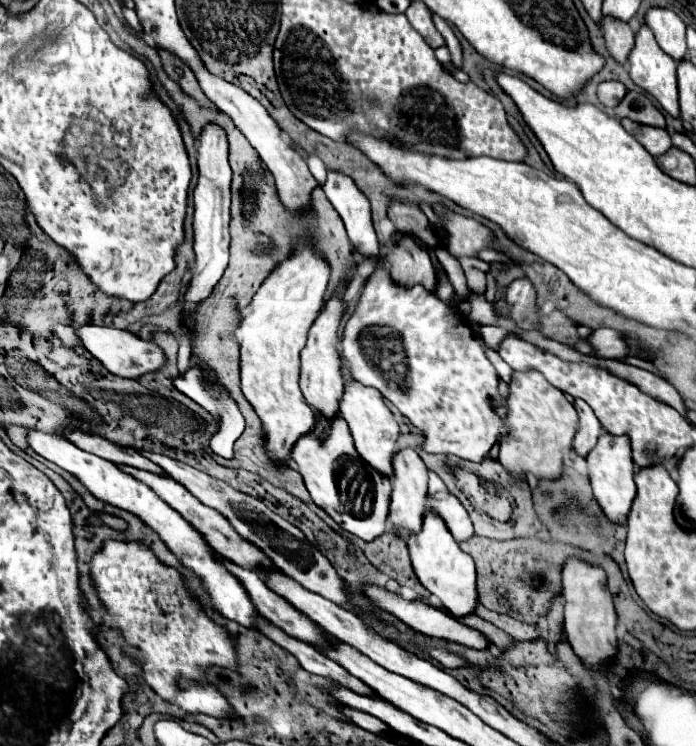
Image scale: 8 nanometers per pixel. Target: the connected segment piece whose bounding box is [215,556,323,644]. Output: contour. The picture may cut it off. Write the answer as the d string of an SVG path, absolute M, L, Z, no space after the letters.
M215 556L215 558L243 584L245 592L249 594L253 606L257 608L261 616L265 616L267 620L273 620L273 624L289 632L289 636L297 636L303 642L311 644L313 640L321 640L323 630L317 628L317 624L313 624L313 620L309 620L307 616L301 616L301 612L297 612L291 604L285 604L281 596L277 596L275 592L269 592L269 588L265 588L265 582L261 580L261 576L257 576L257 572L245 570L225 558L221 560L221 556Z

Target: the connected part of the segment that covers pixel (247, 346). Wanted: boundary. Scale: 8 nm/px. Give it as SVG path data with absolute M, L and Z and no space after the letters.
M299 248L291 254L289 260L281 262L277 270L261 284L257 294L253 296L253 302L249 306L249 312L245 314L241 326L237 328L237 342L241 352L241 392L247 398L247 402L255 408L257 416L261 418L263 428L263 440L265 440L265 452L269 460L275 466L287 466L289 454L295 442L309 434L315 428L315 412L305 404L305 398L299 390L299 352L305 346L307 332L317 318L317 314L323 308L323 294L329 282L329 264L317 256L309 248Z

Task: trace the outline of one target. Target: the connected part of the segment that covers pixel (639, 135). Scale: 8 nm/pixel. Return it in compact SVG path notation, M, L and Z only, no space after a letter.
M621 120L621 126L633 134L633 138L651 154L651 156L661 156L671 148L671 136L667 130L661 128L645 128L643 124L633 124L631 120Z

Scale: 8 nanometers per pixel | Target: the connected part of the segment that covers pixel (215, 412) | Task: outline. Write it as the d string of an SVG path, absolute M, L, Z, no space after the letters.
M201 362L201 364L195 364L195 366L187 368L187 370L185 370L183 374L179 374L177 378L173 378L173 386L175 386L175 390L179 390L181 394L185 394L185 396L191 398L193 402L197 402L203 410L207 410L207 412L213 416L213 420L217 422L219 430L211 436L209 448L211 448L213 454L231 460L231 458L233 458L233 444L235 444L235 440L237 440L237 438L243 434L243 430L245 430L245 418L243 418L243 414L241 414L237 402L231 398L231 392L219 382L217 374L215 374L209 366L205 366L205 364Z

